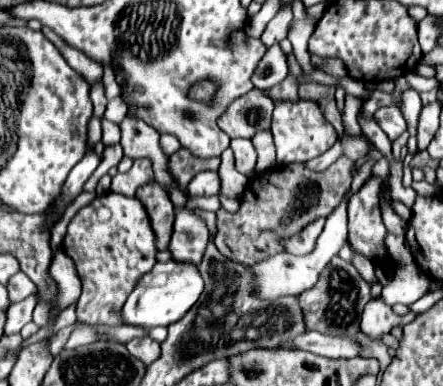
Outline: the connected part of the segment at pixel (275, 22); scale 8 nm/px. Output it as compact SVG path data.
M291 8L287 10L281 10L265 28L265 32L261 34L261 42L271 48L273 44L279 44L283 38L287 38L287 30L289 30L289 24L293 20L293 14L291 14Z

